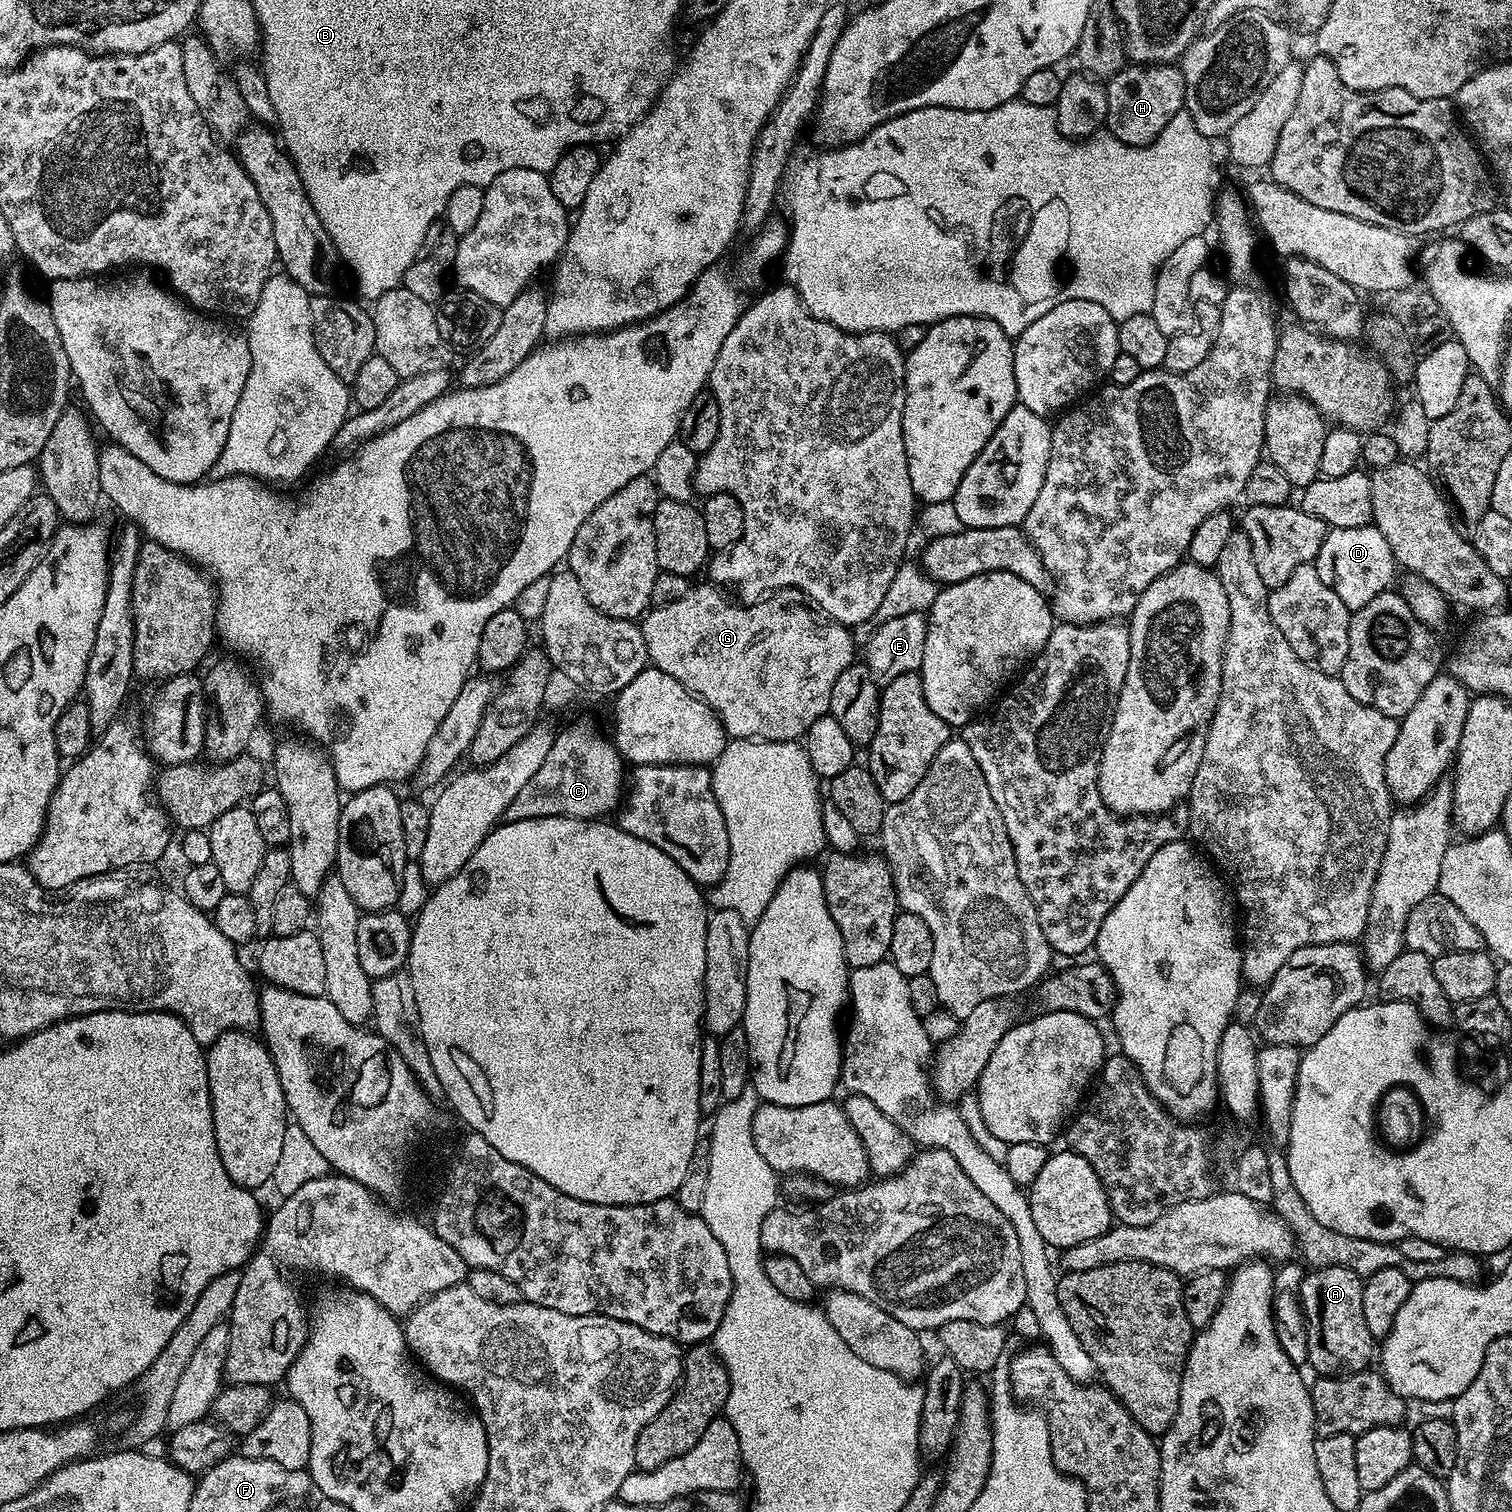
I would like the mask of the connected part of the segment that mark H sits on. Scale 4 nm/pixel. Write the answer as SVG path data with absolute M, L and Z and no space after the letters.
M1175 63L1171 64L1133 64L1120 69L1107 81L1108 113L1104 119L1107 131L1114 138L1130 146L1146 146L1153 142L1166 130L1166 122L1174 118L1174 114L1185 111L1184 107L1184 75Z

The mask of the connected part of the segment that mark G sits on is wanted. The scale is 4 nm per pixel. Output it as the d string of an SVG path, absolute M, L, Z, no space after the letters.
M703 583L697 588L689 587L678 602L655 605L643 617L640 633L651 667L670 674L693 696L705 700L724 723L729 737L765 742L799 741L818 718L829 715L834 681L857 659L856 644L848 633L851 631L809 607L804 593L796 588L782 588L745 606L740 602L731 604L719 587Z

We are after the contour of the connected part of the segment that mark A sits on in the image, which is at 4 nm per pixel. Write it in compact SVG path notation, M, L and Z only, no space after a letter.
M1342 1266L1312 1268L1300 1287L1300 1304L1308 1320L1308 1364L1320 1376L1363 1372L1374 1360L1374 1337L1362 1314L1364 1280Z

